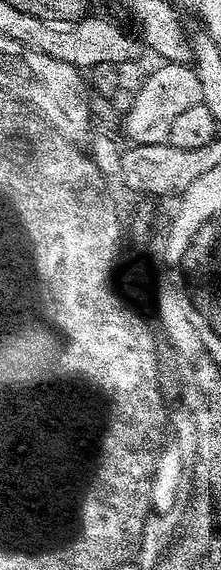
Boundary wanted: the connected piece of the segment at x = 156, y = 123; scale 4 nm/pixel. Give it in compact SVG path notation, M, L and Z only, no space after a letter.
M163 62L158 66L160 68L153 69L152 72L144 78L143 85L138 86L133 108L129 110L125 116L125 132L127 136L128 134L131 135L131 140L135 143L135 146L168 143L173 122L176 121L185 110L203 102L201 78L196 74L194 67L192 67L190 63L171 64Z

